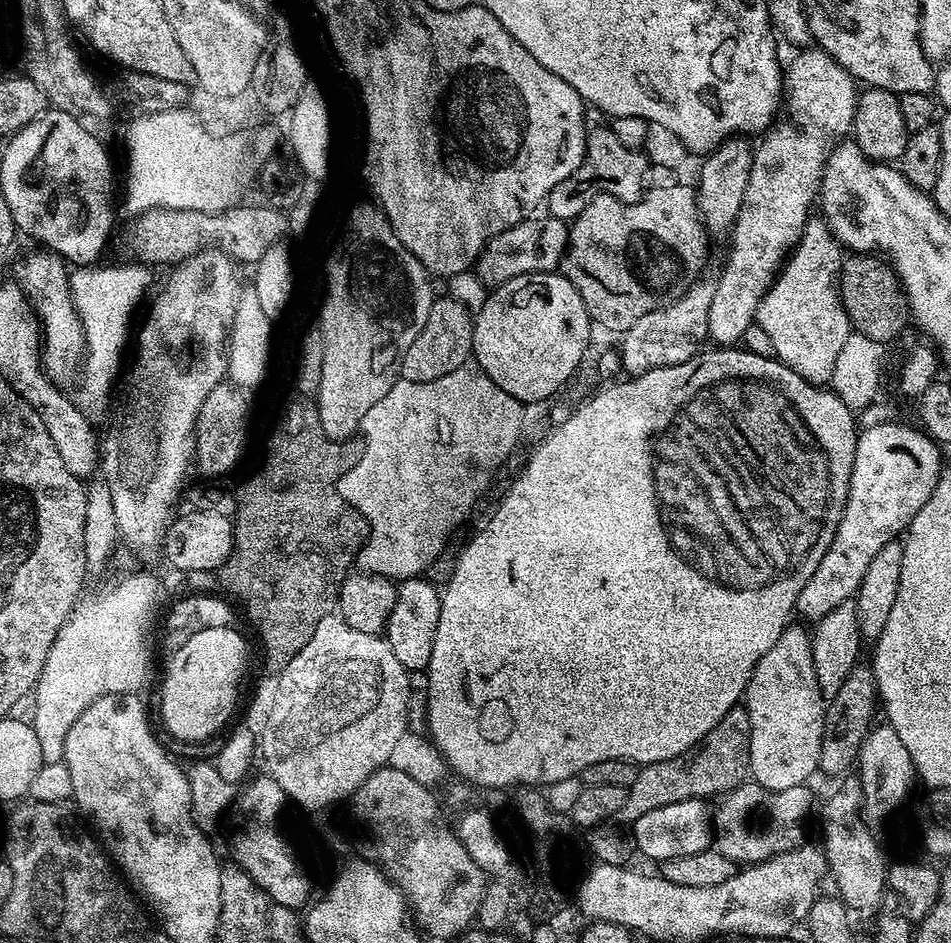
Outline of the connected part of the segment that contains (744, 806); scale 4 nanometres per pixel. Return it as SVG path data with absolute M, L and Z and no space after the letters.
M753 780L733 788L713 815L715 849L740 866L768 860L799 848L805 841L804 826L814 804L814 792L807 783L774 791Z

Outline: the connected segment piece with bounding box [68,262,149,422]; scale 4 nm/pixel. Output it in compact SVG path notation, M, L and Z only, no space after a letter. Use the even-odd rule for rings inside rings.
M135 263L112 264L109 268L76 266L68 274L68 294L72 297L82 333L82 352L84 348L84 365L80 368L80 385L74 391L74 399L76 408L82 410L89 422L96 422L99 416L101 419L108 409L114 381L125 359L124 343L130 340L128 319L132 316L132 307L143 298L148 288L149 269L143 263Z

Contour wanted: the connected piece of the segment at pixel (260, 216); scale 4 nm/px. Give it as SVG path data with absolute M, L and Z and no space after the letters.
M255 202L244 204L241 208L223 208L220 212L151 208L149 212L141 212L133 219L136 221L132 224L132 248L148 266L171 266L203 248L217 248L233 262L252 266L272 244L285 239L283 236L288 232L288 220L284 216L287 215L281 209L262 208Z

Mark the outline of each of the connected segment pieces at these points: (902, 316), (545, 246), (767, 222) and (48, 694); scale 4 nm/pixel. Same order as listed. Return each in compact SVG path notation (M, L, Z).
M873 253L847 255L841 261L838 287L853 331L864 337L886 346L903 332L907 323L909 324L908 298L900 287L896 271L883 257Z
M547 214L541 216L541 220L529 218L488 239L488 244L481 249L474 264L474 272L485 285L495 286L522 274L555 272L559 269L560 261L564 259L564 251L568 248L569 225Z
M815 46L797 51L796 61L786 68L786 112L792 115L792 124L780 124L763 133L760 145L756 144L752 153L750 178L746 185L745 197L738 210L736 223L730 229L732 249L728 252L728 265L715 281L713 302L710 304L708 335L720 346L736 346L743 341L748 327L756 319L756 311L768 287L776 279L784 261L788 259L796 243L800 241L810 217L812 203L817 203L820 182L824 178L824 163L832 149L852 132L852 119L856 113L858 95L857 81L830 54Z
M128 576L108 588L97 600L81 603L58 630L54 646L44 663L40 680L34 689L36 720L34 727L44 751L45 765L64 763L64 747L70 730L97 700L128 698L148 680L152 668L152 652L148 649L148 635L152 632L152 611L156 608L156 584L152 580L135 580Z

